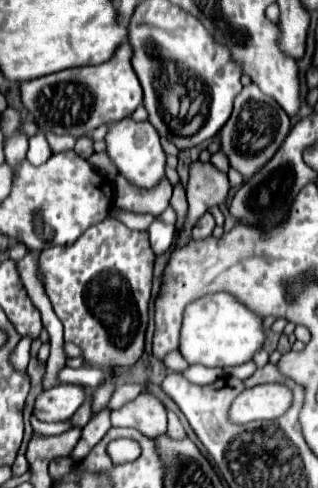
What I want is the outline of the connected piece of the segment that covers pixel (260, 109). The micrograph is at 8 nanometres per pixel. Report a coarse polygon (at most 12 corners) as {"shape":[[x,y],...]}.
{"shape":[[250,84],[220,130],[232,168],[252,176],[276,154],[288,114]]}

